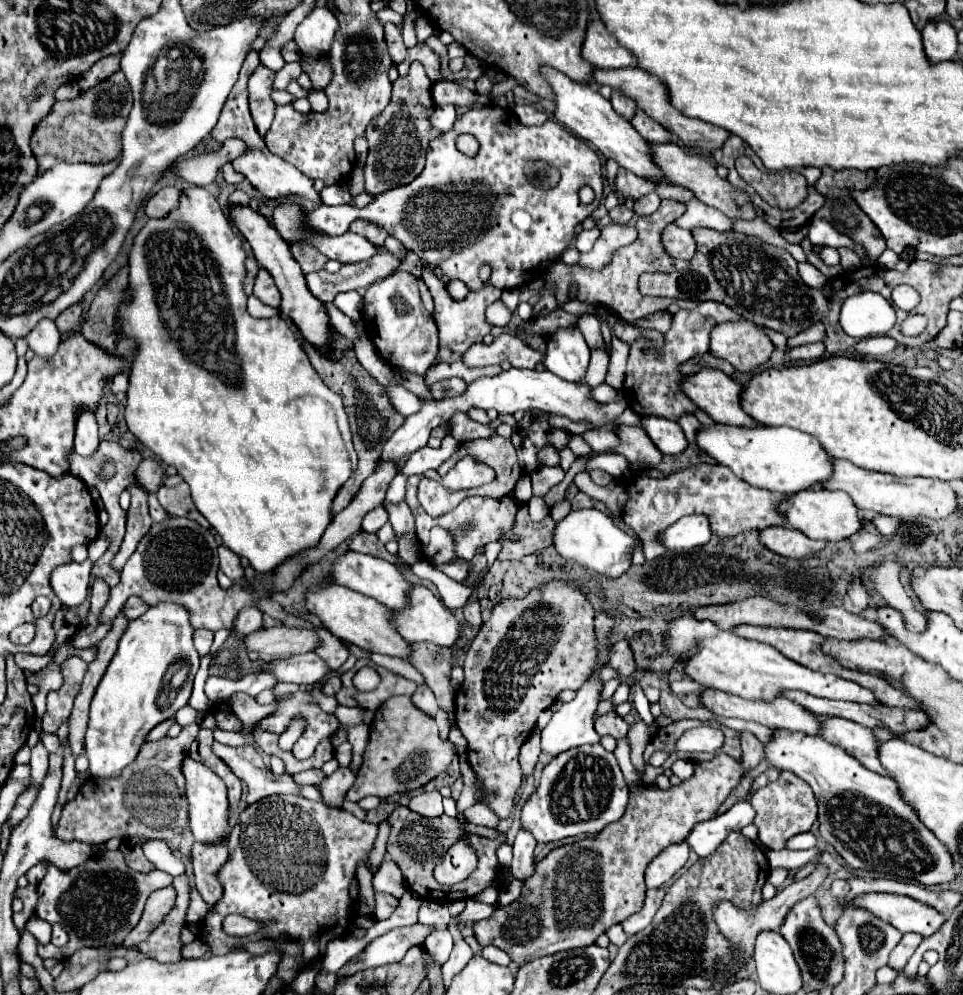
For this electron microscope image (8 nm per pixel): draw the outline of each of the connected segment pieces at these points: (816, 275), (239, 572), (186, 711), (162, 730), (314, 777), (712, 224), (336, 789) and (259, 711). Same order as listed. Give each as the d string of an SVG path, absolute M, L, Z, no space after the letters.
M807 262L798 264L798 272L804 284L810 286L810 288L822 288L823 284L826 283L827 279L825 276L813 265Z
M220 548L218 550L218 556L220 556L220 570L230 578L230 580L238 580L244 576L244 568L240 564L240 558L228 550L228 548Z
M190 706L180 708L180 710L178 710L178 716L174 716L174 718L176 718L176 722L178 722L180 726L188 726L188 724L192 724L192 722L196 720L196 710L190 708Z
M164 720L164 722L160 722L158 726L154 726L150 732L148 732L148 736L146 736L146 740L150 742L150 740L160 740L162 736L166 736L166 732L168 732L168 728L174 724L174 720Z
M314 768L314 770L306 770L300 772L300 774L294 774L292 778L294 778L294 782L300 784L300 786L306 786L306 784L318 784L318 782L324 778L324 772Z
M692 198L686 202L686 212L676 220L676 224L680 228L712 228L712 230L720 230L720 232L726 232L726 230L734 230L732 226L732 220L726 218L724 214L720 214L718 210L702 204L700 200Z
M338 768L332 776L326 776L318 784L318 792L322 796L322 802L328 808L342 808L346 792L354 784L354 780L356 780L356 776L350 772L350 768Z
M236 692L229 699L232 711L242 722L242 733L249 733L262 718L266 718L268 712L274 712L276 710L276 704L278 704L278 698L272 702L272 704L258 704L254 700L254 696L246 694L246 692Z

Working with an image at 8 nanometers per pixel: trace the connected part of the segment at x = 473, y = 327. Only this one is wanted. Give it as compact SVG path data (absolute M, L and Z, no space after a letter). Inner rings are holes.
M424 268L422 270L422 276L424 284L428 286L432 298L434 298L434 320L438 324L438 332L440 332L440 346L444 348L450 348L450 350L468 350L472 344L478 344L482 342L482 338L490 332L490 324L486 322L486 308L488 304L492 304L494 300L500 298L502 290L500 288L494 288L492 284L484 284L484 288L480 288L478 291L470 291L468 296L464 300L454 300L448 290L446 290L446 282L442 278L436 276L434 270L428 270Z

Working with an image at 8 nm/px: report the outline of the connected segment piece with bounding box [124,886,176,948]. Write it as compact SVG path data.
M172 886L152 892L150 898L148 898L148 902L146 902L146 908L144 908L144 914L142 914L138 926L126 936L124 946L126 946L126 948L132 948L132 946L136 946L138 942L146 940L146 936L148 936L148 934L162 922L162 918L170 912L170 908L174 906L174 900L176 900L176 890L174 890Z

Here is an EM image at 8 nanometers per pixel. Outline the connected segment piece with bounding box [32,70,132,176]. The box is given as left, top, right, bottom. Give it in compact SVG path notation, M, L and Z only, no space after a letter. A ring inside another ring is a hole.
M118 70L108 80L96 84L90 92L74 100L56 102L52 112L36 126L32 134L32 150L38 160L38 176L58 162L112 162L122 150L122 128L132 108L132 90L124 74Z

